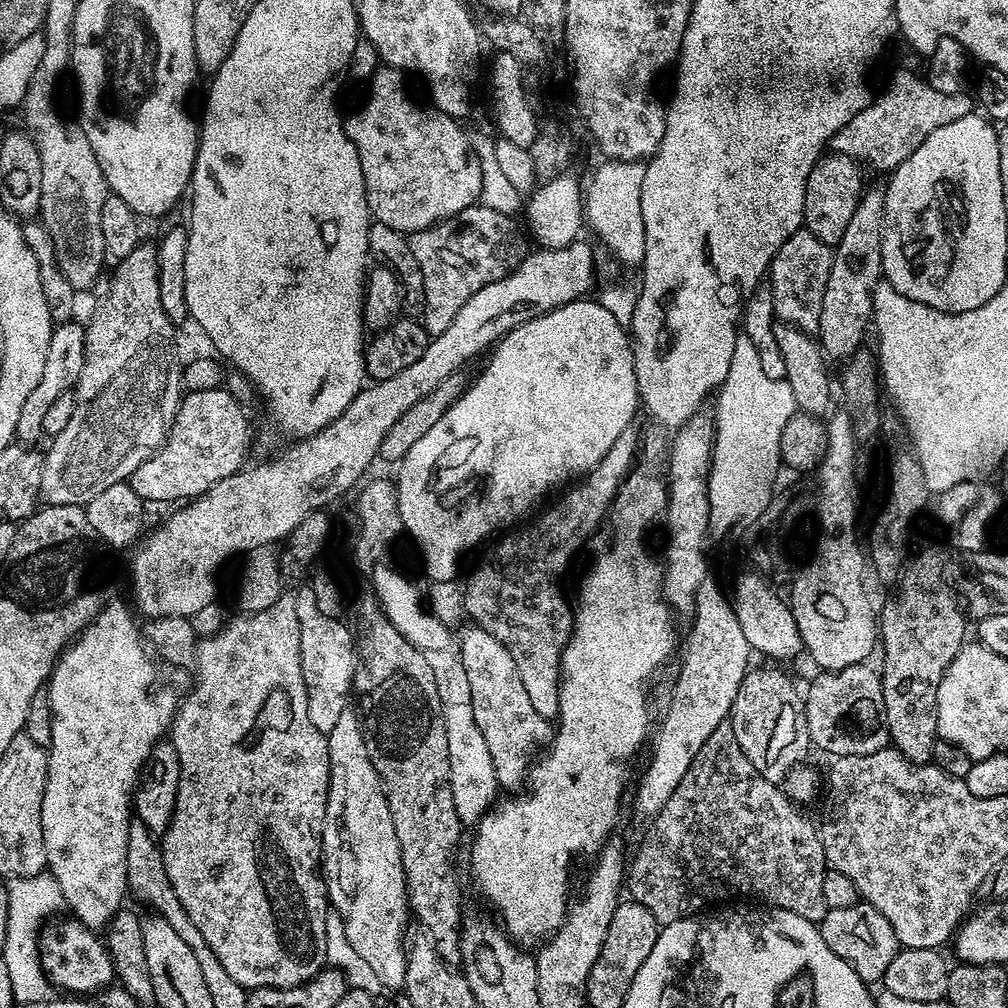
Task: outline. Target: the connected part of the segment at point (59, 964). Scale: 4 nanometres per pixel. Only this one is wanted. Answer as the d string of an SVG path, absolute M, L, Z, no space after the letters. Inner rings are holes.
M75 918L45 923L38 941L40 965L49 984L65 988L68 994L100 994L113 983L114 971L108 945L95 931ZM112 980L112 981L111 981ZM60 987L60 988L59 988ZM97 992L97 993L96 993Z

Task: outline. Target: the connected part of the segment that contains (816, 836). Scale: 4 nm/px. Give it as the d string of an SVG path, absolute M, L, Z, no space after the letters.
M725 722L717 726L712 734L703 743L697 757L690 764L686 776L679 782L677 789L671 794L669 801L658 815L647 825L648 833L644 836L644 841L640 844L640 849L636 852L636 857L631 857L630 867L626 872L626 892L633 900L637 900L642 906L646 906L646 910L650 910L650 914L654 914L656 923L663 926L672 924L676 920L681 920L684 916L691 916L699 913L707 900L720 900L716 902L724 902L727 896L753 896L753 901L759 902L761 905L769 908L781 908L782 910L790 910L794 914L798 914L798 918L806 918L811 924L819 925L822 918L826 918L828 906L823 897L823 876L826 871L826 861L824 859L824 847L820 841L820 833L817 825L811 824L806 817L800 812L801 809L788 797L788 793L783 787L770 783L766 778L762 778L762 774L758 774L758 770L754 770L754 766L750 762L750 758L746 758L746 754L742 754L742 746L738 746L738 738L734 738L734 730L731 723Z

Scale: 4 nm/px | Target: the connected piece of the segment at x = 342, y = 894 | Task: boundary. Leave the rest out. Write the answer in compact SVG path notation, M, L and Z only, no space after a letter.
M352 710L344 712L342 718L338 718L334 730L330 730L326 735L328 738L328 753L330 754L330 782L328 783L328 797L326 798L326 818L322 826L320 855L322 857L324 886L328 889L328 903L342 918L342 922L346 926L346 938L350 938L350 946L354 946L354 950L358 950L358 954L368 963L370 970L374 970L378 982L385 989L396 988L392 990L400 990L403 989L404 979L406 978L408 953L406 951L406 939L404 940L404 927L407 926L408 920L410 924L410 909L408 906L408 881L404 874L404 863L398 846L398 834L394 834L394 818L390 818L390 806L386 802L384 784L380 780L378 770L374 770L374 762L370 762L370 754L366 750L366 742L364 741L364 732L360 729L359 715Z

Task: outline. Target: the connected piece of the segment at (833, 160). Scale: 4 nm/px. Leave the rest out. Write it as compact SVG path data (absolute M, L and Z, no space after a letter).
M839 154L821 155L820 161L810 170L804 195L804 228L822 242L835 246L846 231L850 217L860 201L862 183L860 184L861 165L851 156Z

